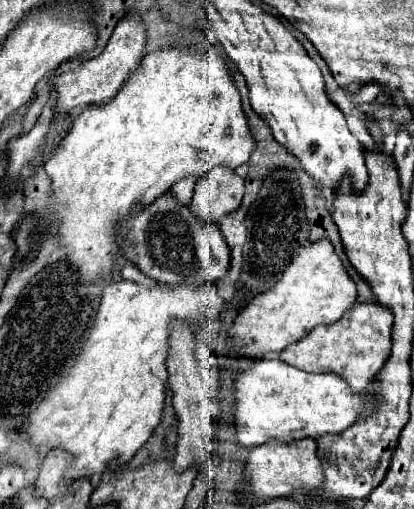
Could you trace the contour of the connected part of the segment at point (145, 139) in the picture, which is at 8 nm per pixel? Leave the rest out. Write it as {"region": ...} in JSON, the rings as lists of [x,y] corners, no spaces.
{"region":[[[170,45],[170,47],[164,47],[160,51],[154,51],[154,53],[148,53],[144,59],[142,59],[142,65],[140,69],[128,79],[128,83],[122,87],[122,91],[106,105],[88,105],[74,121],[72,129],[68,131],[68,135],[62,139],[60,147],[56,149],[56,153],[46,161],[44,169],[48,173],[48,177],[52,179],[52,191],[54,191],[54,211],[58,211],[60,215],[60,223],[58,223],[58,241],[68,245],[68,253],[66,253],[66,259],[70,259],[74,263],[74,269],[78,271],[80,279],[86,281],[86,283],[92,283],[92,281],[98,281],[102,279],[104,275],[110,275],[112,269],[116,267],[116,255],[120,253],[118,249],[118,235],[116,235],[116,223],[118,223],[118,217],[126,217],[130,215],[132,211],[138,211],[142,209],[144,205],[152,203],[154,197],[166,193],[178,179],[182,177],[202,177],[206,175],[206,171],[210,171],[212,167],[216,165],[230,165],[232,169],[236,169],[238,165],[246,163],[250,159],[254,151],[254,133],[252,129],[248,127],[248,119],[244,115],[244,109],[242,109],[242,101],[240,101],[240,93],[236,89],[236,83],[234,83],[234,77],[230,73],[230,65],[228,61],[218,55],[218,53],[208,53],[208,51],[200,51],[200,49],[192,49],[192,47],[182,47],[182,45]]]}

